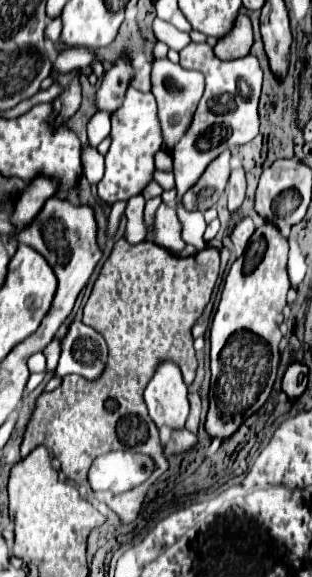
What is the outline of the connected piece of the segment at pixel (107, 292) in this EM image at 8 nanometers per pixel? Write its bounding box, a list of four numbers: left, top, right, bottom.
[21,238,219,524]

